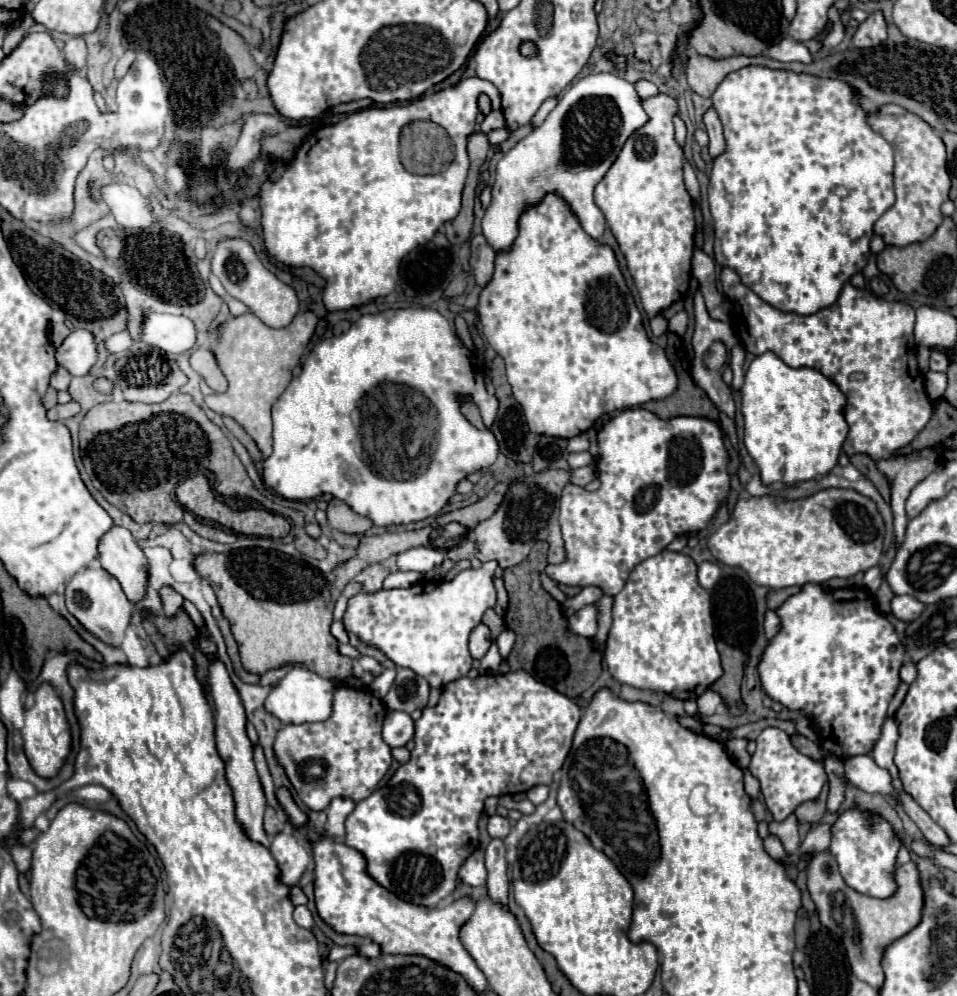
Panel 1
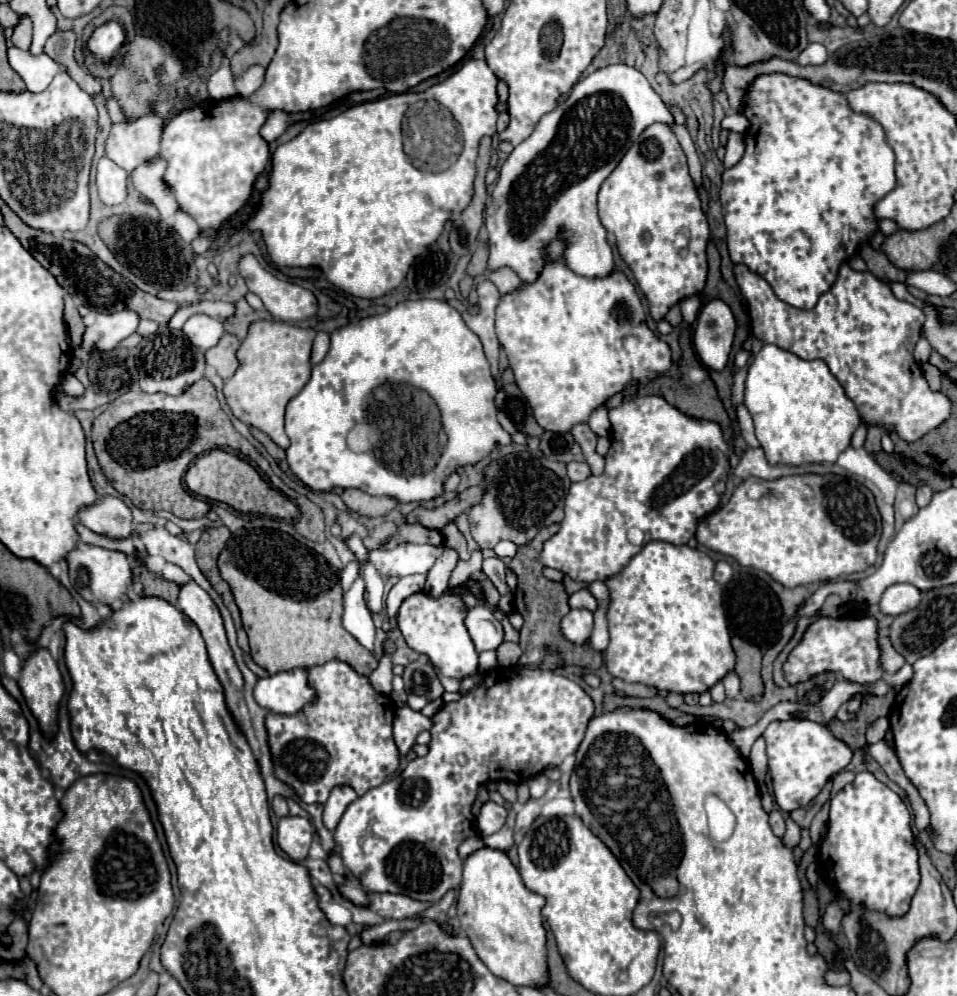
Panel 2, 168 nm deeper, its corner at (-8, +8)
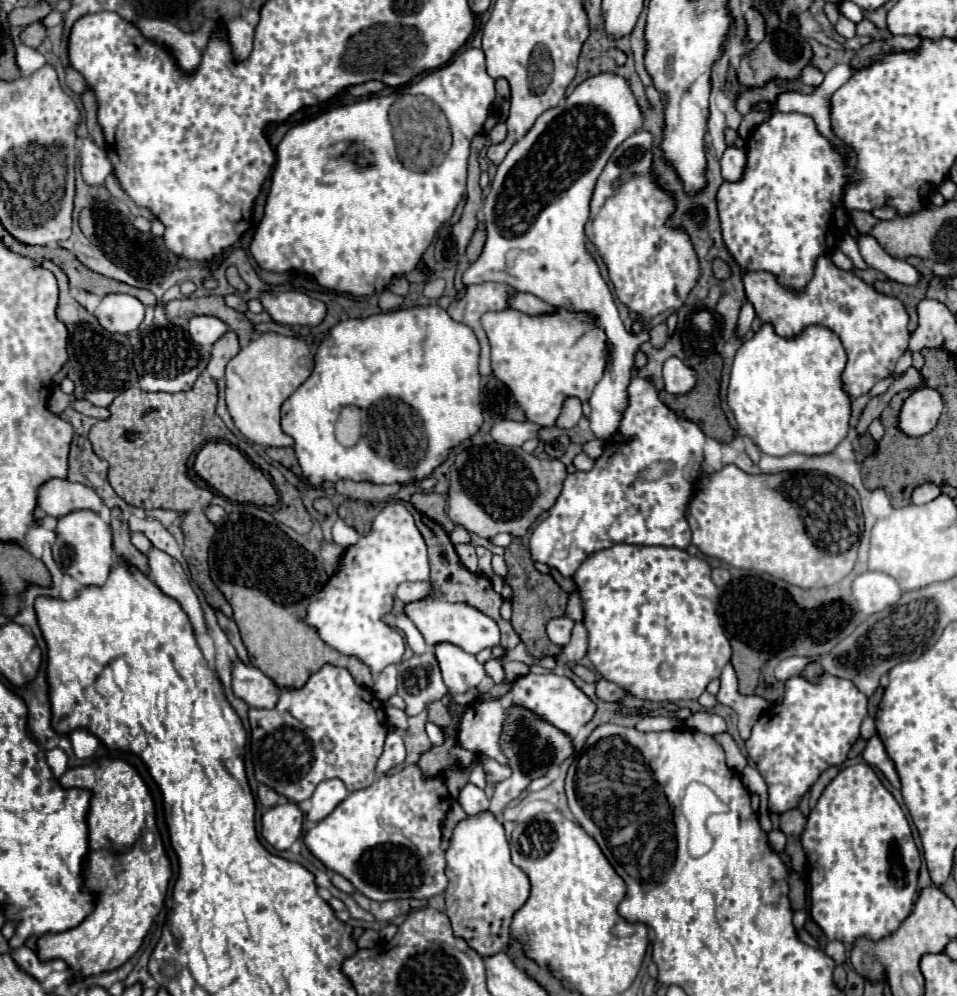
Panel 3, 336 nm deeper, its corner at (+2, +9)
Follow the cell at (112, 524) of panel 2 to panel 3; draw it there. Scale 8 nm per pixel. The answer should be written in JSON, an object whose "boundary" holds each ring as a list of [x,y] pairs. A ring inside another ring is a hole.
{"boundary":[[[51,479],[39,489],[39,507],[51,517],[69,515],[69,511],[101,511],[103,499],[91,487],[67,479]]]}

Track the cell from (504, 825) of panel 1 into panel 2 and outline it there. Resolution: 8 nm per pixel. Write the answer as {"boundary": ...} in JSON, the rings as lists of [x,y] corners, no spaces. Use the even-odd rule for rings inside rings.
{"boundary":[[[487,800],[477,816],[477,830],[479,834],[485,838],[485,836],[491,836],[495,834],[497,830],[501,830],[501,826],[505,824],[507,820],[507,808],[505,806],[499,806],[491,800]]]}

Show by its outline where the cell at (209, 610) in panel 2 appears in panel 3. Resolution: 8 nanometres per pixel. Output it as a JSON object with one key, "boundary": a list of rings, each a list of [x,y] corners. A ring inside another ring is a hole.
{"boundary":[[[151,549],[149,551],[149,567],[151,567],[151,579],[153,583],[171,599],[175,599],[181,609],[187,613],[195,633],[207,633],[207,625],[205,625],[205,617],[199,605],[199,599],[183,571],[183,567],[169,557],[167,553],[159,551],[159,549]]]}

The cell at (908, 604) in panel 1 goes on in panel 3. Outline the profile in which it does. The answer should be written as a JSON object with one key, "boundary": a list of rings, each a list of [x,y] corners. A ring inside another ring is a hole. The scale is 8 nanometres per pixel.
{"boundary":[[[867,571],[853,581],[853,595],[859,609],[865,615],[873,615],[885,607],[895,605],[897,599],[901,599],[903,591],[897,587],[897,581],[893,577]]]}

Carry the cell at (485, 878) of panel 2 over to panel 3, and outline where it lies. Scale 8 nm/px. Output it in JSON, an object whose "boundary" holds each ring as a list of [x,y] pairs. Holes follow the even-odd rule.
{"boundary":[[[481,813],[461,821],[453,831],[445,859],[445,875],[449,879],[449,887],[445,889],[445,913],[451,919],[453,933],[465,939],[465,943],[481,957],[507,951],[511,941],[511,919],[529,899],[529,879],[511,863],[509,843],[501,821],[491,813]]]}

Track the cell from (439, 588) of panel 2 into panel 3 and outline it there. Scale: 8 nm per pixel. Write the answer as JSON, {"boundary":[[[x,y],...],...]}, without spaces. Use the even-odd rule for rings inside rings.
{"boundary":[[[429,595],[429,599],[417,599],[417,603],[405,603],[403,609],[405,609],[405,615],[417,625],[417,629],[421,631],[429,647],[433,647],[435,643],[447,641],[461,647],[467,653],[477,655],[487,647],[499,645],[497,623],[489,619],[485,613],[477,611],[475,607],[469,607],[467,603],[449,603],[449,601],[443,601],[443,597],[439,595]]]}

